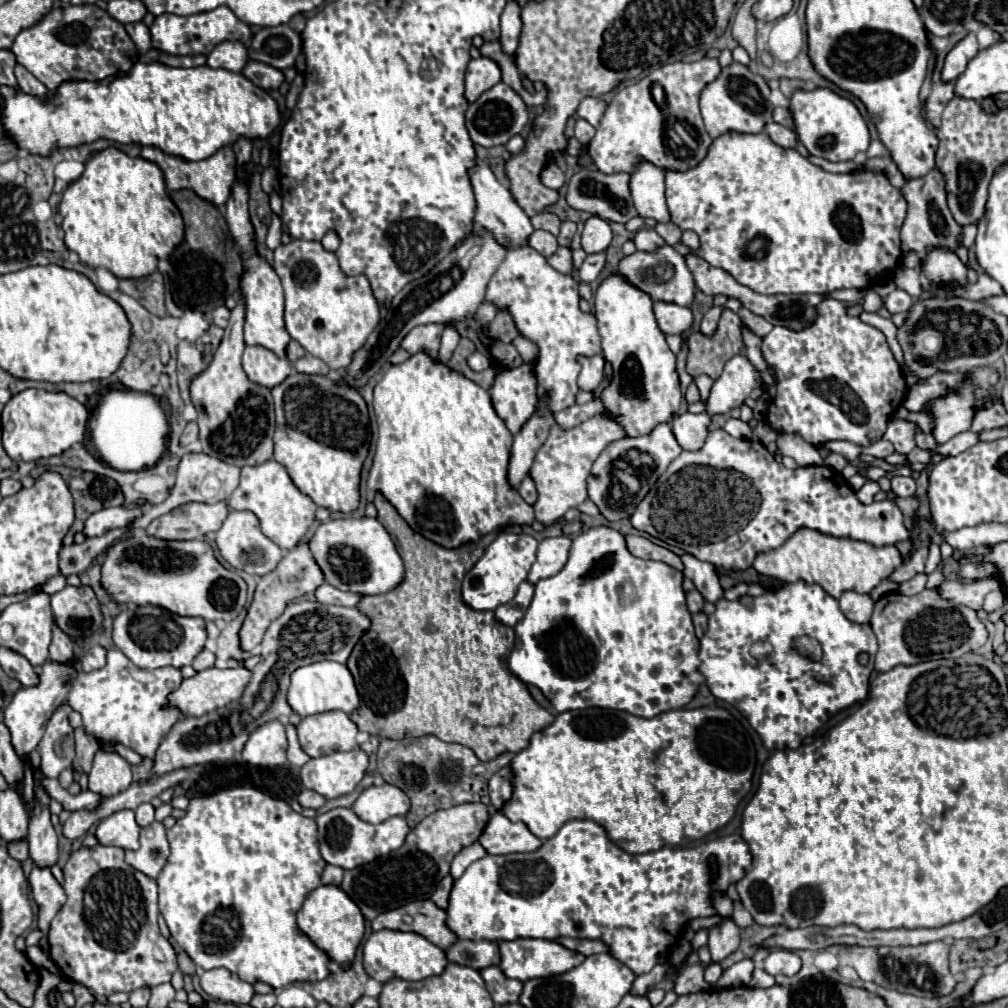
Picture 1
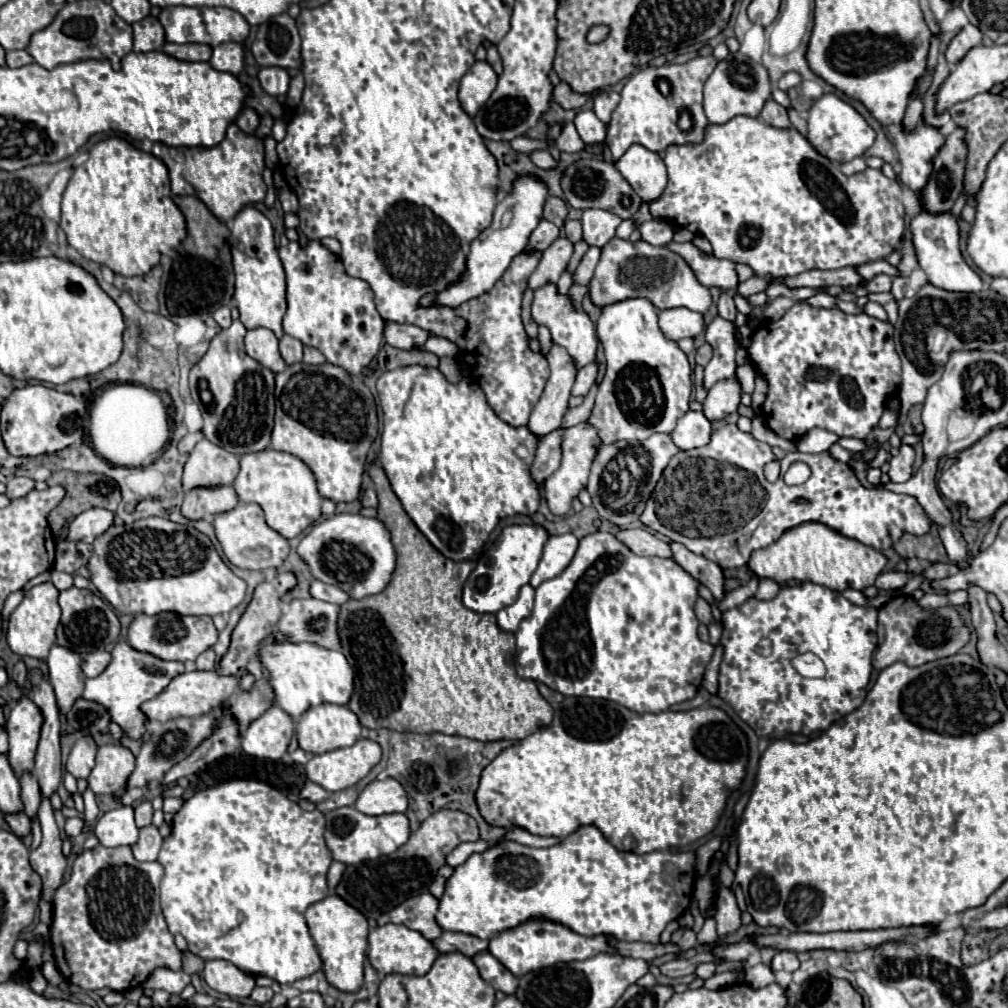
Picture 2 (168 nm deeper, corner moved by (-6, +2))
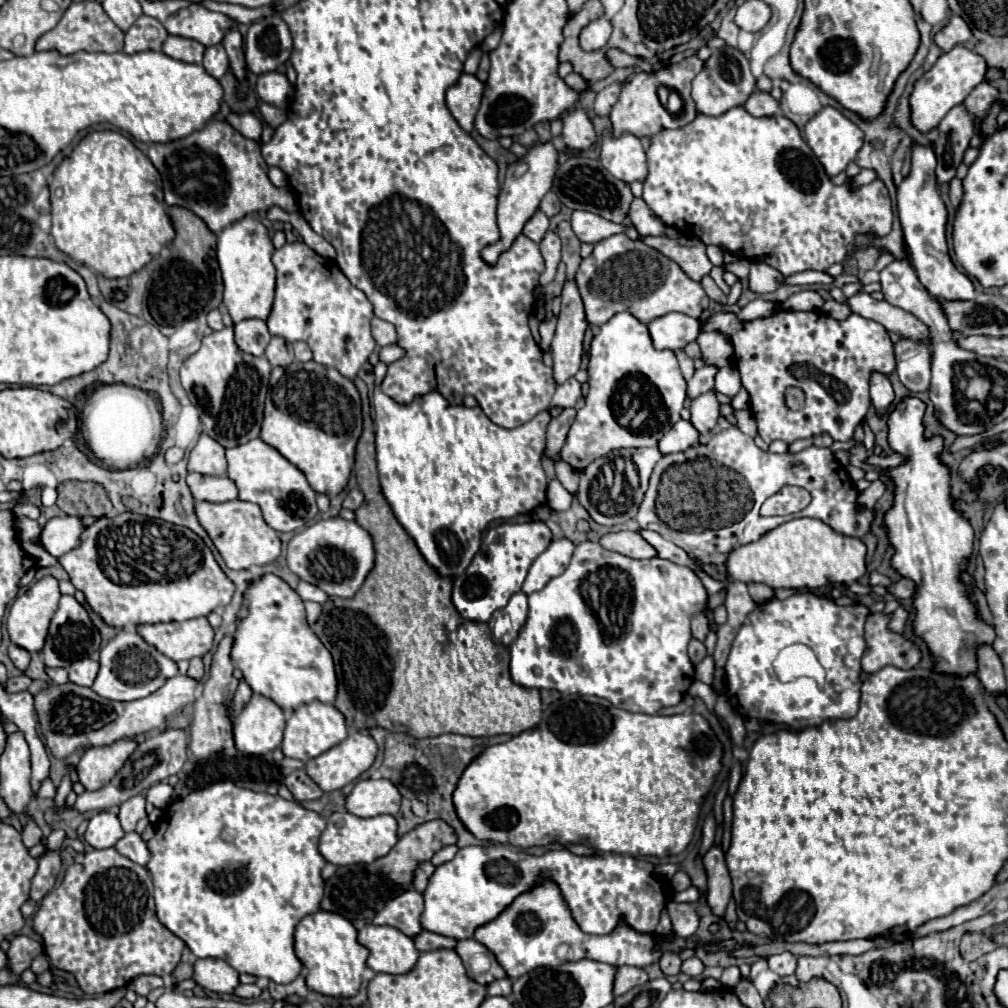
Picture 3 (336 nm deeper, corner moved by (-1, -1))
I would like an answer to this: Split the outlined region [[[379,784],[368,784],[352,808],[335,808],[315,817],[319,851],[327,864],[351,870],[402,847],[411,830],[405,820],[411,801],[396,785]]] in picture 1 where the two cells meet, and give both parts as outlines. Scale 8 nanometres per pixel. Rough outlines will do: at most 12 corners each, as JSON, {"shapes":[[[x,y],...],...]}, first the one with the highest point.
{"shapes":[[[388,782],[368,784],[352,811],[368,823],[405,816],[411,801]],[[351,808],[315,817],[322,858],[343,870],[402,847],[405,816],[372,824]]]}

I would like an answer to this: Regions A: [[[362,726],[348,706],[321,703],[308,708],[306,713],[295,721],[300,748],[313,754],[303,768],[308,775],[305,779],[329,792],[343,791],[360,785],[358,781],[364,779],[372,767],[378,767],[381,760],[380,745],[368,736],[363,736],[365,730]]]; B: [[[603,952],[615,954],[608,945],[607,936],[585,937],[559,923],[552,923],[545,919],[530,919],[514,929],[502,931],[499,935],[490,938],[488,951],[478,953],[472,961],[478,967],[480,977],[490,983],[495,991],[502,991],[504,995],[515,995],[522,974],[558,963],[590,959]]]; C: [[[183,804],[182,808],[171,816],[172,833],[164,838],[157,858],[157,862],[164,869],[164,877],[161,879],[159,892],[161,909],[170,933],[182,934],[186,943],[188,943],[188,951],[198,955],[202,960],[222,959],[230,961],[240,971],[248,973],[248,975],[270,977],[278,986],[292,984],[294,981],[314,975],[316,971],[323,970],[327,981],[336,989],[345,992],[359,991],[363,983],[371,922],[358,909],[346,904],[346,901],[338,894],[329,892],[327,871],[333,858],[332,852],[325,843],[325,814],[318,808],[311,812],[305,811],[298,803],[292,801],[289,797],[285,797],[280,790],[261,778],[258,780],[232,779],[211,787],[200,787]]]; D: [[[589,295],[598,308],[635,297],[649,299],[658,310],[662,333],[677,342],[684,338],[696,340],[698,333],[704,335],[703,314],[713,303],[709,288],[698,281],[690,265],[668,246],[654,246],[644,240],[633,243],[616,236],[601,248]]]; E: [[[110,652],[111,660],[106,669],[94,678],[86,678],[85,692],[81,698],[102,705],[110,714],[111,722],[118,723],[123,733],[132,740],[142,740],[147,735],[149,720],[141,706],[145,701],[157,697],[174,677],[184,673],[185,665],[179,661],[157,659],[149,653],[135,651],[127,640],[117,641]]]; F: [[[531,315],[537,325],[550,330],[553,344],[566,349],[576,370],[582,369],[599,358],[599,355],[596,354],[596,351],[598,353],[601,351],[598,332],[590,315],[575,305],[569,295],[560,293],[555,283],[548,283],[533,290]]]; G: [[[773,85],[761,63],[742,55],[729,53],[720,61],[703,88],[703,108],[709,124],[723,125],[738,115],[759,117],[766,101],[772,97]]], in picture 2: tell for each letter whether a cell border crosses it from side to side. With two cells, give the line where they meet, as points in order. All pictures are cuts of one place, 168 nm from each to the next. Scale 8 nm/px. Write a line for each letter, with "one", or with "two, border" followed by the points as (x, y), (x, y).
A: two, border (363, 736), (349, 746), (330, 749), (313, 755)
B: two, border (488, 951), (503, 964), (518, 978)
C: two, border (330, 893), (314, 902), (303, 913), (309, 935), (317, 948), (323, 969)
D: two, border (658, 311), (661, 308), (685, 306), (702, 314)
E: one
F: one
G: one

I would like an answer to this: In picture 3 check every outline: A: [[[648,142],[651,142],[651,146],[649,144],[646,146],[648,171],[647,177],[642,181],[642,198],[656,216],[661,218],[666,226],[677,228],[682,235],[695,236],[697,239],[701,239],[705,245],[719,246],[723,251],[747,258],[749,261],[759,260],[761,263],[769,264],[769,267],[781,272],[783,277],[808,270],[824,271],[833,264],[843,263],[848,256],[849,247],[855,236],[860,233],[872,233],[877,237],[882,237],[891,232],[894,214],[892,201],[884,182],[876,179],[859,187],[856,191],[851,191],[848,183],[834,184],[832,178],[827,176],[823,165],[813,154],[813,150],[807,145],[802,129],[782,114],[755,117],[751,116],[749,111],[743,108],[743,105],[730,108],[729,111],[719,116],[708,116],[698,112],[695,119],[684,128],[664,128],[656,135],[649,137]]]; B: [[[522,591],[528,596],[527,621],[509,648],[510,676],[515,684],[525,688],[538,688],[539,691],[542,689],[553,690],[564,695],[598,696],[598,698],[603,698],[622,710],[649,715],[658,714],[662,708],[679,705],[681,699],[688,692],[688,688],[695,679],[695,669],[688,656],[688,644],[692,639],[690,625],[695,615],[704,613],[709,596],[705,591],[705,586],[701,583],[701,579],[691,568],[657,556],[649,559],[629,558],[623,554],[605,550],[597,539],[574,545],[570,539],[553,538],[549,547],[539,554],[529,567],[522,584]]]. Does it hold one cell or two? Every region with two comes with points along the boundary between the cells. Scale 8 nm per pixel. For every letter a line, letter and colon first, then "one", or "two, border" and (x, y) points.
A: one
B: two, border (576, 545), (568, 564), (560, 574), (553, 577), (541, 589), (533, 591), (528, 596)

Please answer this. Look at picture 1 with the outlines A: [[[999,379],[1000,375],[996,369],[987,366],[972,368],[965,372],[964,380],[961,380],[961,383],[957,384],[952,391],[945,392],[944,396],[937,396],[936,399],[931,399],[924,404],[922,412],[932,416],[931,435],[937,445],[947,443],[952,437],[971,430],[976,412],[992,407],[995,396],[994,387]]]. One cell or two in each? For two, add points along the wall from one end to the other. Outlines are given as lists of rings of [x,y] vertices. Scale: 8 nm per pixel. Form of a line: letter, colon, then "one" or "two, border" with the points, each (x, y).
A: one

